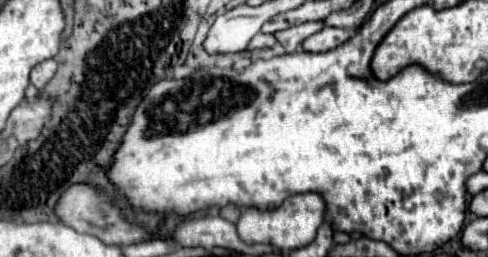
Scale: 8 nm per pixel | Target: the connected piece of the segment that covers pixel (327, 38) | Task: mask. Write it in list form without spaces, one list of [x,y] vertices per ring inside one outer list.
[[[325,27],[319,33],[311,35],[309,39],[303,41],[303,49],[305,51],[313,51],[313,53],[323,53],[323,51],[331,51],[339,45],[343,45],[349,39],[349,31],[345,29],[335,29],[335,27]]]

